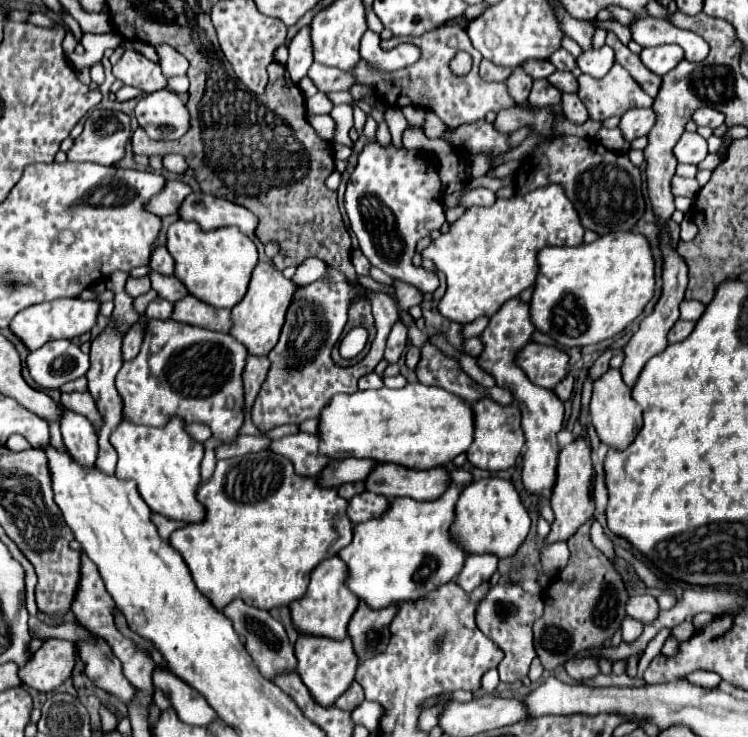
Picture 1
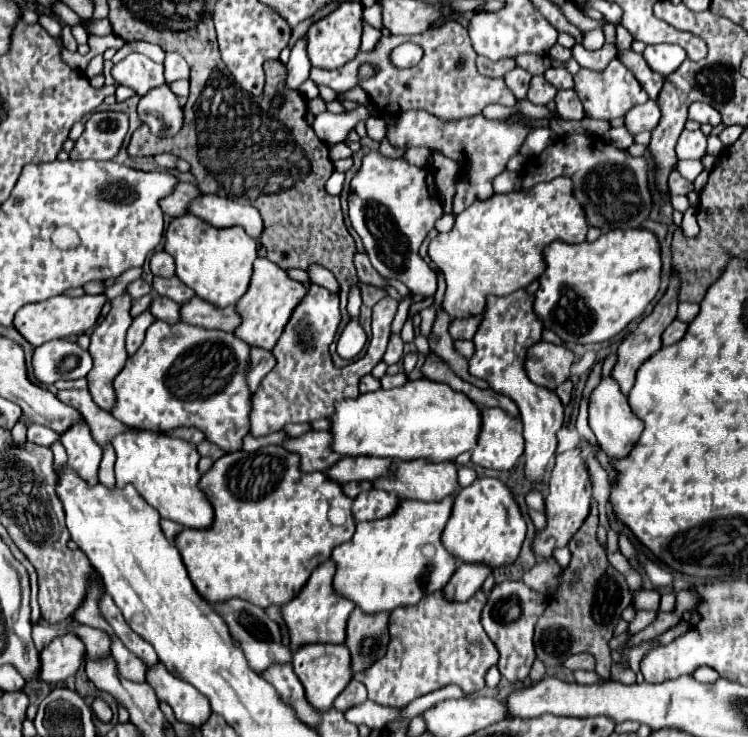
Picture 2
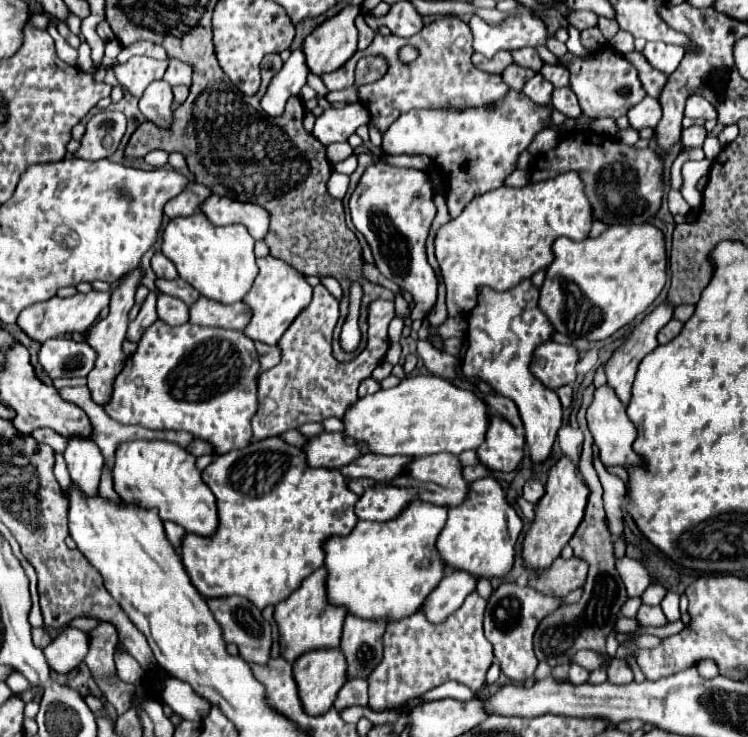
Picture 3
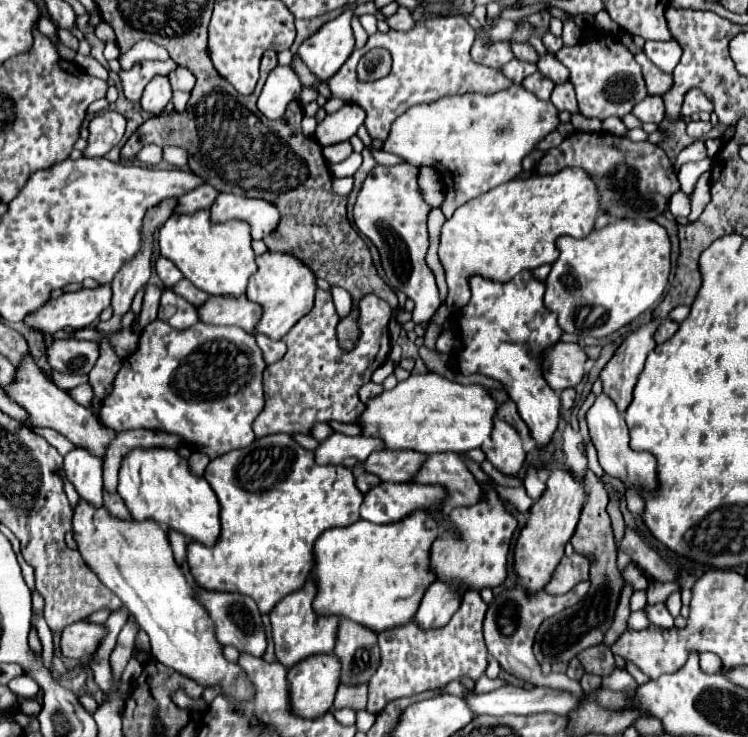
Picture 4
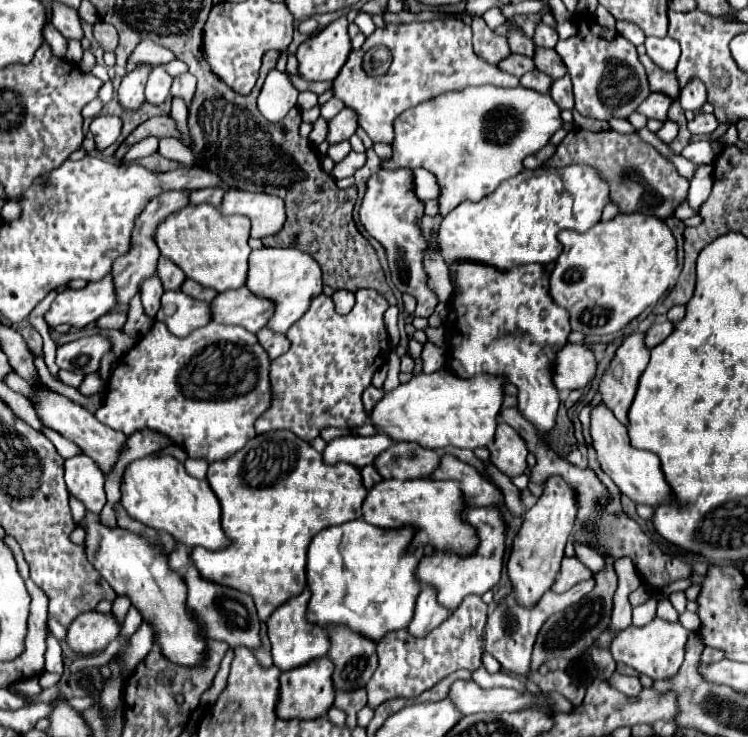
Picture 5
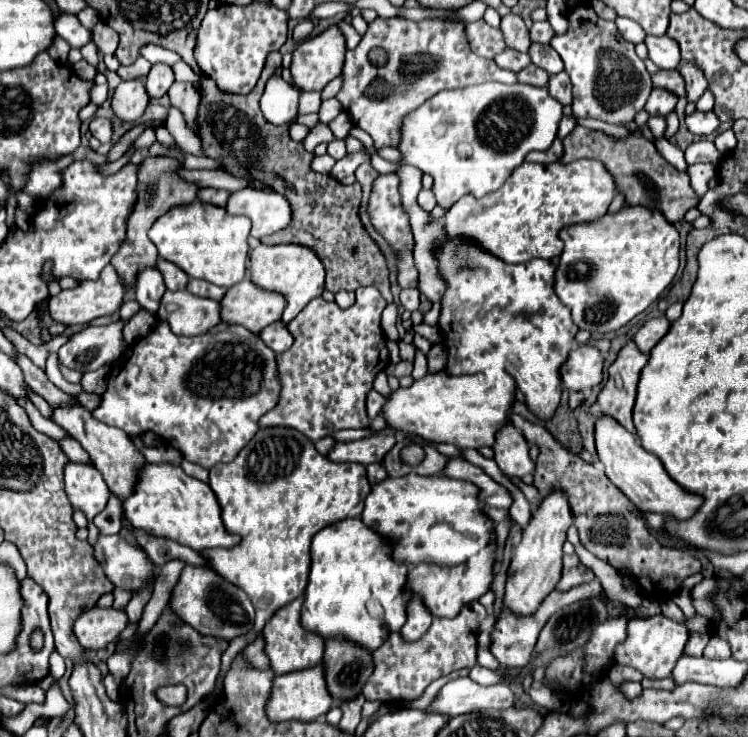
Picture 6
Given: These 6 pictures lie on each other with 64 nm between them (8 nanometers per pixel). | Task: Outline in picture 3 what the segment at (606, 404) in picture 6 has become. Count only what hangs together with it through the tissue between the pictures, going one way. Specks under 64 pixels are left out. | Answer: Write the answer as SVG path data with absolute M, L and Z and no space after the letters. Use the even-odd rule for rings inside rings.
M662 302L658 308L654 308L640 326L622 342L622 346L612 354L612 358L606 362L606 386L610 386L618 400L626 406L630 402L630 392L632 392L632 382L638 372L638 364L646 354L650 354L658 342L656 334L662 326L668 324L672 318L672 306Z

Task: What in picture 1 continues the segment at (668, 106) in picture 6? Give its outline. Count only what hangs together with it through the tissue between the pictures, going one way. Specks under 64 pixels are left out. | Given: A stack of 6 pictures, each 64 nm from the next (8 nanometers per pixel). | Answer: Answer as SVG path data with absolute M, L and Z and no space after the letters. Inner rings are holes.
M634 108L622 116L620 130L626 140L634 140L642 134L648 134L654 122L656 122L656 114L652 108Z

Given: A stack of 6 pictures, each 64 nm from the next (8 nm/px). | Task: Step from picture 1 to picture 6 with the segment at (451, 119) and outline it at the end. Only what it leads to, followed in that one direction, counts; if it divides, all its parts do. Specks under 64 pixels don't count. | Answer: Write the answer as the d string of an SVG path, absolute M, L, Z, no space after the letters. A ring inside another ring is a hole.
M376 18L370 22L360 44L346 52L342 74L344 82L336 98L352 116L354 124L372 136L376 150L398 146L404 116L440 90L464 88L492 80L504 84L516 82L514 72L502 70L494 60L486 60L470 52L464 26L440 20L412 22L406 18ZM372 48L386 48L386 66L378 68L368 60Z

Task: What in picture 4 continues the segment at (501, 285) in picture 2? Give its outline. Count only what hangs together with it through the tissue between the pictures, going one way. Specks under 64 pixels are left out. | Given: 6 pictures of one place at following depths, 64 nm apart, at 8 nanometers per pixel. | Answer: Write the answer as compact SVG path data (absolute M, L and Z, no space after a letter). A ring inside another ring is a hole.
M566 168L558 174L532 174L530 178L514 178L502 186L496 186L490 190L490 194L482 194L480 198L474 198L466 204L462 204L452 218L448 218L442 226L440 234L440 262L446 272L446 284L448 284L448 300L446 304L452 308L460 308L470 298L468 278L474 274L480 274L490 280L508 282L512 276L516 276L522 270L534 270L542 264L554 264L558 258L556 238L558 236L574 236L584 238L594 230L596 216L600 212L598 206L598 188L594 186L594 180L582 170L582 168Z

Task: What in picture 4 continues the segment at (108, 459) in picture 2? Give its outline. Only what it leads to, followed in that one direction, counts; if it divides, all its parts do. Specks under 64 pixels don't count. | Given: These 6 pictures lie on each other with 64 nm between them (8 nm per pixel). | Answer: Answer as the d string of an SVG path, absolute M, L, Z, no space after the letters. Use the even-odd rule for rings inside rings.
M104 490L104 506L106 506L106 510L110 510L110 514L118 514L118 518L128 518L130 516L128 508L124 506L124 502L118 494L108 494Z

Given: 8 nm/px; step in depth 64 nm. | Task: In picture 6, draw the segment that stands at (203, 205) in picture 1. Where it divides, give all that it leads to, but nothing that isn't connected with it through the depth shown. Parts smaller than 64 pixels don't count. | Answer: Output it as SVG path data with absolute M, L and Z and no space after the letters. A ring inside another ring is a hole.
M252 188L238 190L230 196L230 202L226 204L228 214L244 214L252 220L250 236L264 238L268 234L274 234L290 224L292 210L286 198L278 192L260 192Z

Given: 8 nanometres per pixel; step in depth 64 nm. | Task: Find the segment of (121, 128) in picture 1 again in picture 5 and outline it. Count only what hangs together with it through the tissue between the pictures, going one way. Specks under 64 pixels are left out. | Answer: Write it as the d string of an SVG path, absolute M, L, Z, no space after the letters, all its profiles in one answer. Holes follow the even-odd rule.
M96 116L90 124L90 130L96 140L96 148L104 150L108 148L118 136L120 136L122 122L118 116Z

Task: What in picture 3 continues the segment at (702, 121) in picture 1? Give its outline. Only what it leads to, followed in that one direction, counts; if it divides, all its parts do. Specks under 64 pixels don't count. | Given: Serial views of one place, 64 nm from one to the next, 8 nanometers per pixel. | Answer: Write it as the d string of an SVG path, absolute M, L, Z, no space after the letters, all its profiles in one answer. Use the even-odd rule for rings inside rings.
M692 94L688 100L686 100L686 112L684 112L688 118L706 118L706 120L712 120L716 118L716 108L702 96L698 94Z

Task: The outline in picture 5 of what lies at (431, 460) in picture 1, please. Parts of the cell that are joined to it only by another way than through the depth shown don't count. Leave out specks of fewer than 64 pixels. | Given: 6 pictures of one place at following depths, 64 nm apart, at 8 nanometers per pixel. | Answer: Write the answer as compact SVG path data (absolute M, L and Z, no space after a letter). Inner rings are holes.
M446 370L420 374L386 392L370 418L378 426L378 432L388 434L394 442L418 442L432 450L448 444L474 450L494 440L498 414L504 402L504 384L506 376L502 374L478 374L472 378L460 378Z

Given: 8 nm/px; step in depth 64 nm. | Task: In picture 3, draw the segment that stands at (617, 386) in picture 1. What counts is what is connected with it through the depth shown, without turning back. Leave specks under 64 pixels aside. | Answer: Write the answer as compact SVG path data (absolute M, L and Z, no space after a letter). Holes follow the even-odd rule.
M602 386L602 388L596 390L594 402L590 404L590 408L586 412L586 418L588 418L588 428L590 428L592 436L594 436L594 444L600 450L600 460L602 460L604 466L624 466L624 464L628 464L628 466L642 466L642 462L644 462L642 456L638 456L632 450L632 442L636 438L634 424L628 420L626 408L616 398L612 388Z

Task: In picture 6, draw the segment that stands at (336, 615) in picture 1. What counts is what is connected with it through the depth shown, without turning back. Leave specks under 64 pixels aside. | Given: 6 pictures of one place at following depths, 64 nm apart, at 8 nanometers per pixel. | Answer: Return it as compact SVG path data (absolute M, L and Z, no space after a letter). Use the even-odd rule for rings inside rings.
M302 596L296 598L294 602L282 606L264 626L262 636L264 636L264 652L270 660L270 670L274 670L274 674L288 674L288 672L298 672L298 670L306 670L306 668L314 668L316 664L322 662L322 654L324 654L324 640L314 634L314 632L306 632L300 626L300 608L302 608Z

